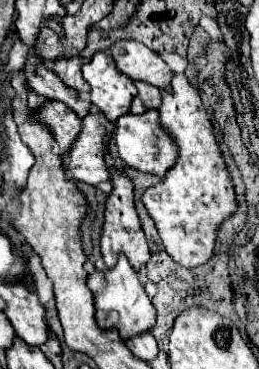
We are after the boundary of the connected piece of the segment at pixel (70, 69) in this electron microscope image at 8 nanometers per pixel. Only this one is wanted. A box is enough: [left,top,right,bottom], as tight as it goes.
[53,56,89,94]

